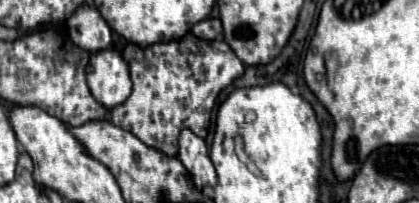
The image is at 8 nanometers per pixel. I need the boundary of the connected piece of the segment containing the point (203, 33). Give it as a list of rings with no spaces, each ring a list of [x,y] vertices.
[[[206,18],[198,24],[194,24],[192,34],[202,40],[214,40],[222,34],[222,22],[220,22],[220,18]]]

